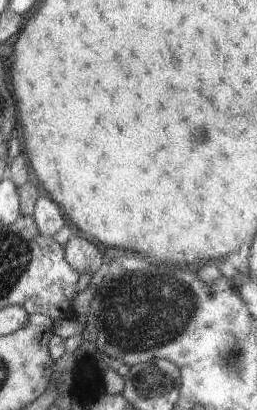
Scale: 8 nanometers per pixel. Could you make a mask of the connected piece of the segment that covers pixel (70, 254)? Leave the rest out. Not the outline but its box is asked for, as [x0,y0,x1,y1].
[63,235,102,273]

